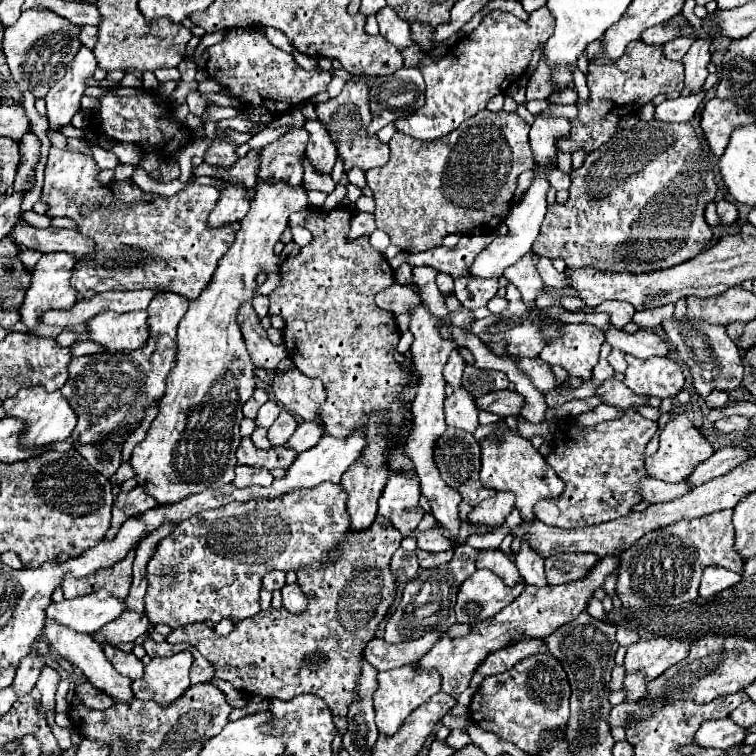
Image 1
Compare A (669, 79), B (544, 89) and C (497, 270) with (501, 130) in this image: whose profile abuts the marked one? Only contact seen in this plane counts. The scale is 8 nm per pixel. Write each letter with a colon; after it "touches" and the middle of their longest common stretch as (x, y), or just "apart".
A: apart
B: apart
C: touches (509, 211)

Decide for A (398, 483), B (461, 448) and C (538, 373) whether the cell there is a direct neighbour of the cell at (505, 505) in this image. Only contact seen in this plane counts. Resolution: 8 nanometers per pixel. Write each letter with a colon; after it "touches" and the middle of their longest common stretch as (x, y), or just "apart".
A: apart
B: touches (484, 499)
C: apart

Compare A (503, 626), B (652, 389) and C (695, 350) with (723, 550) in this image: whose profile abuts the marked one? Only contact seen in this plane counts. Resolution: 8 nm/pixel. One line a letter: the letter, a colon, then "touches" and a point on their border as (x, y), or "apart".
A: touches (619, 561)
B: apart
C: apart

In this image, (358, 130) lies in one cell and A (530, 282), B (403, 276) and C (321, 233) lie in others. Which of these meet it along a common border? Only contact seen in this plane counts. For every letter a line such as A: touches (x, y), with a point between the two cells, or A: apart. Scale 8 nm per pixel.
A: apart
B: apart
C: apart

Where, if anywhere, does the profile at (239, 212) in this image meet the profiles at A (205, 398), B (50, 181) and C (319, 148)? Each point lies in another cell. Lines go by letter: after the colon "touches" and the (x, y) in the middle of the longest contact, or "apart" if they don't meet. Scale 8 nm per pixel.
A: touches (247, 210)
B: touches (211, 212)
C: apart

